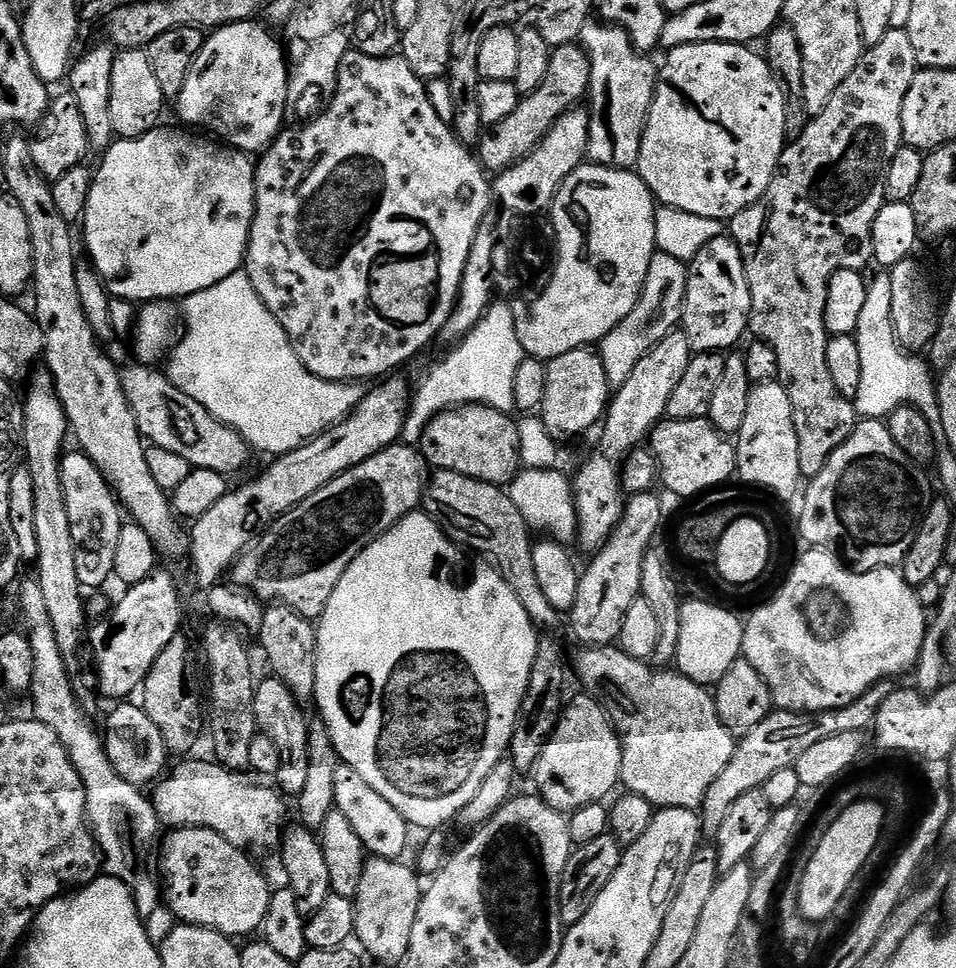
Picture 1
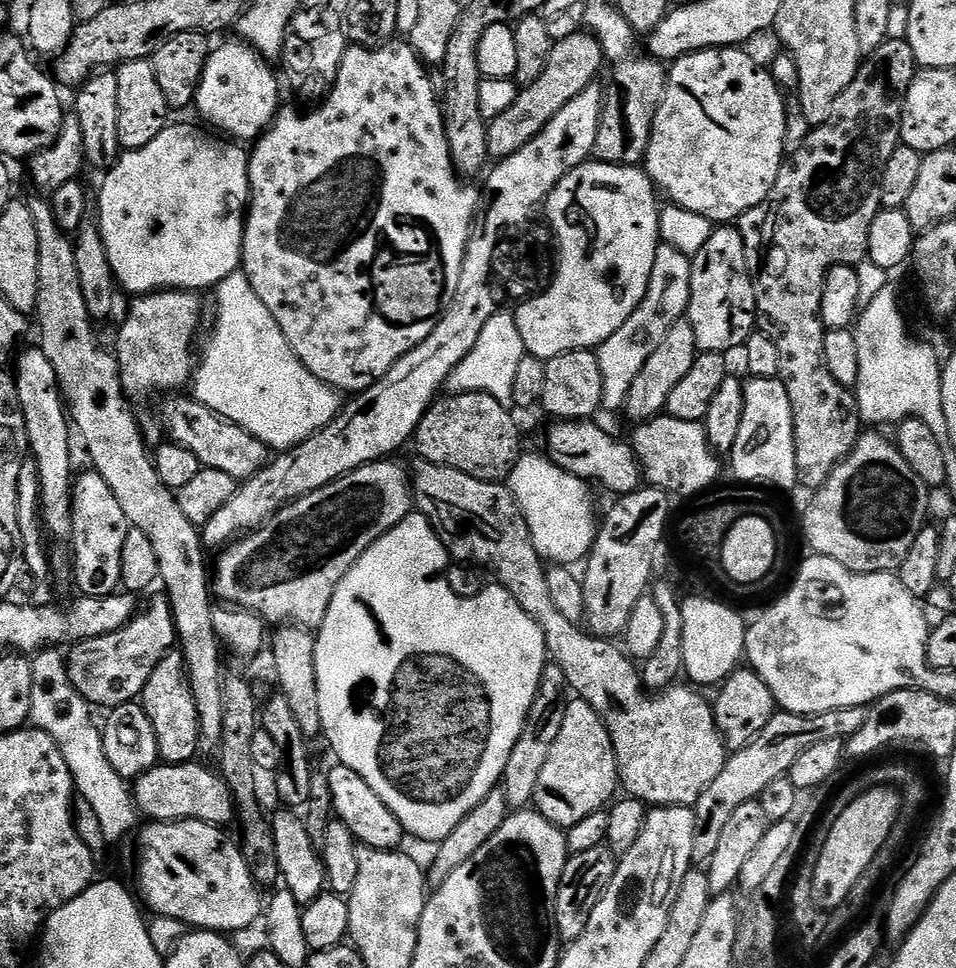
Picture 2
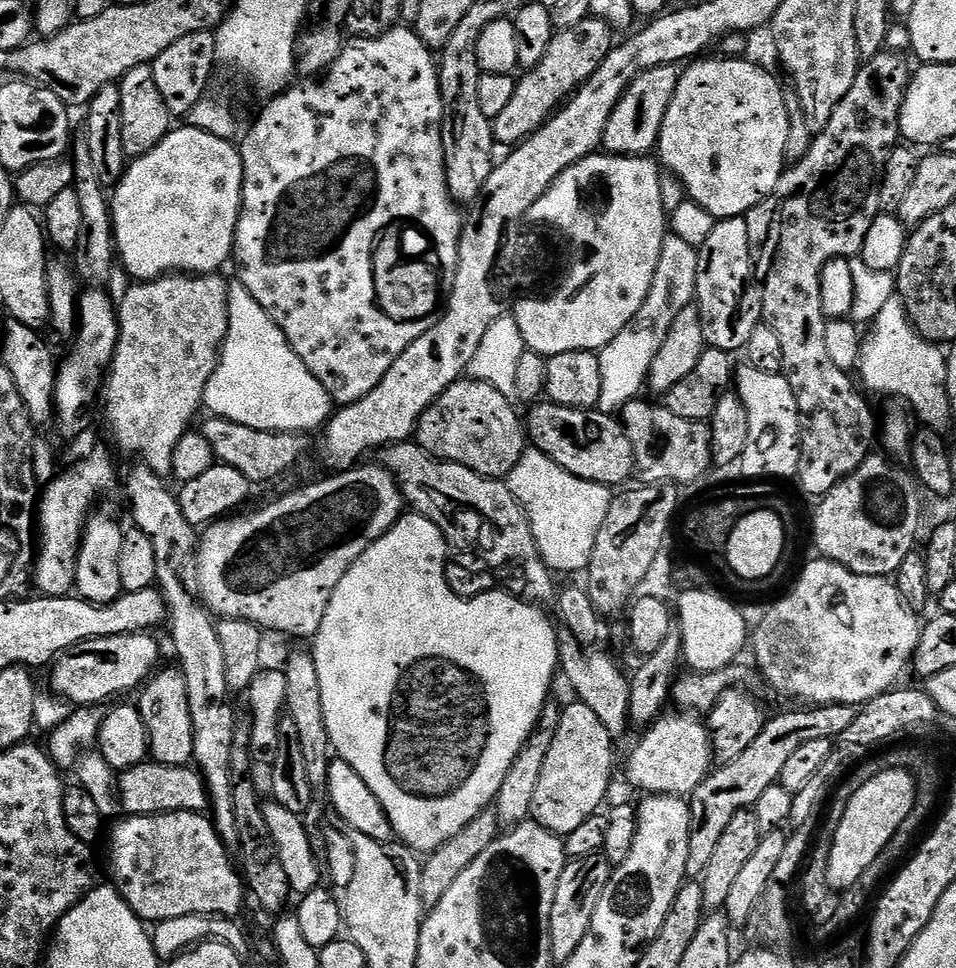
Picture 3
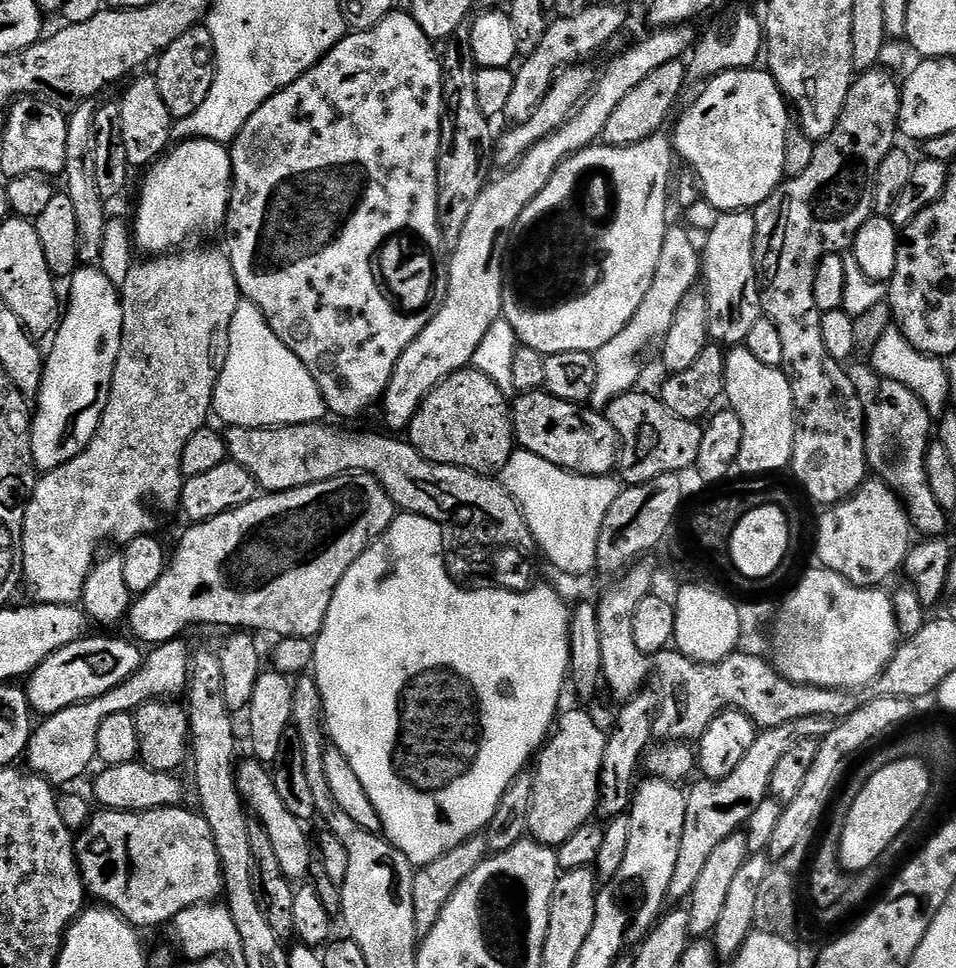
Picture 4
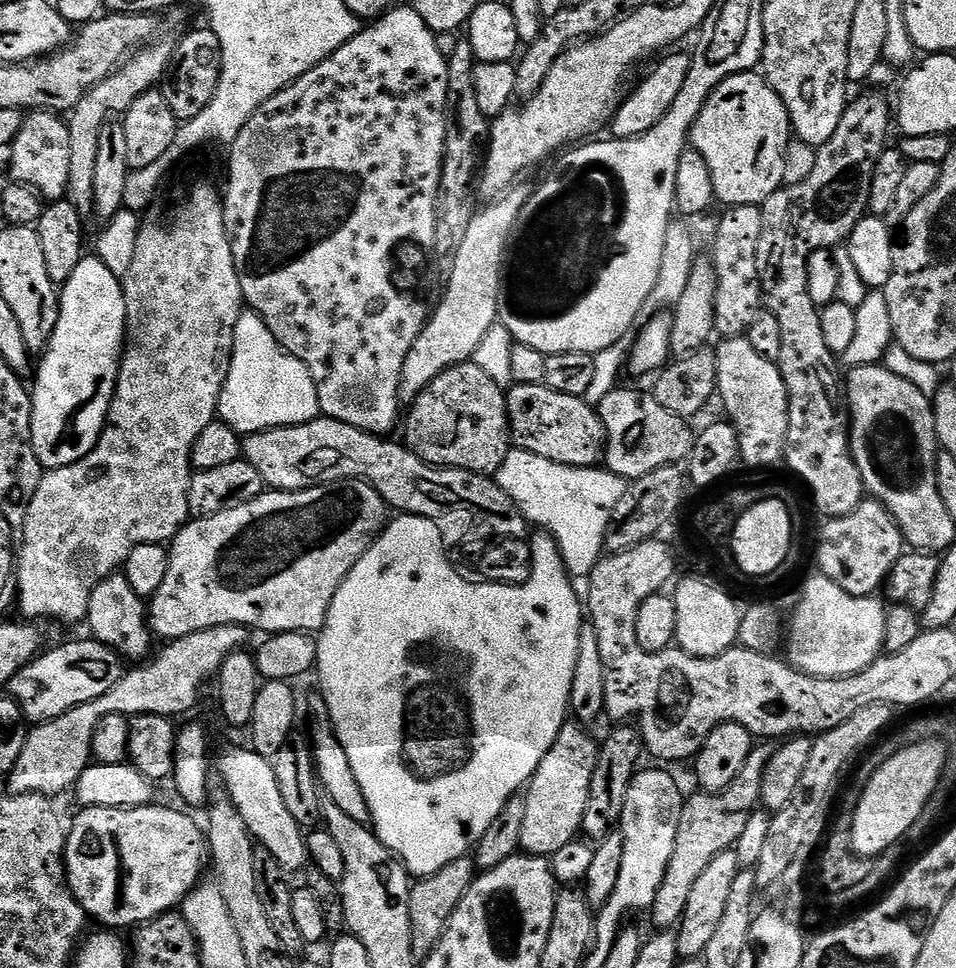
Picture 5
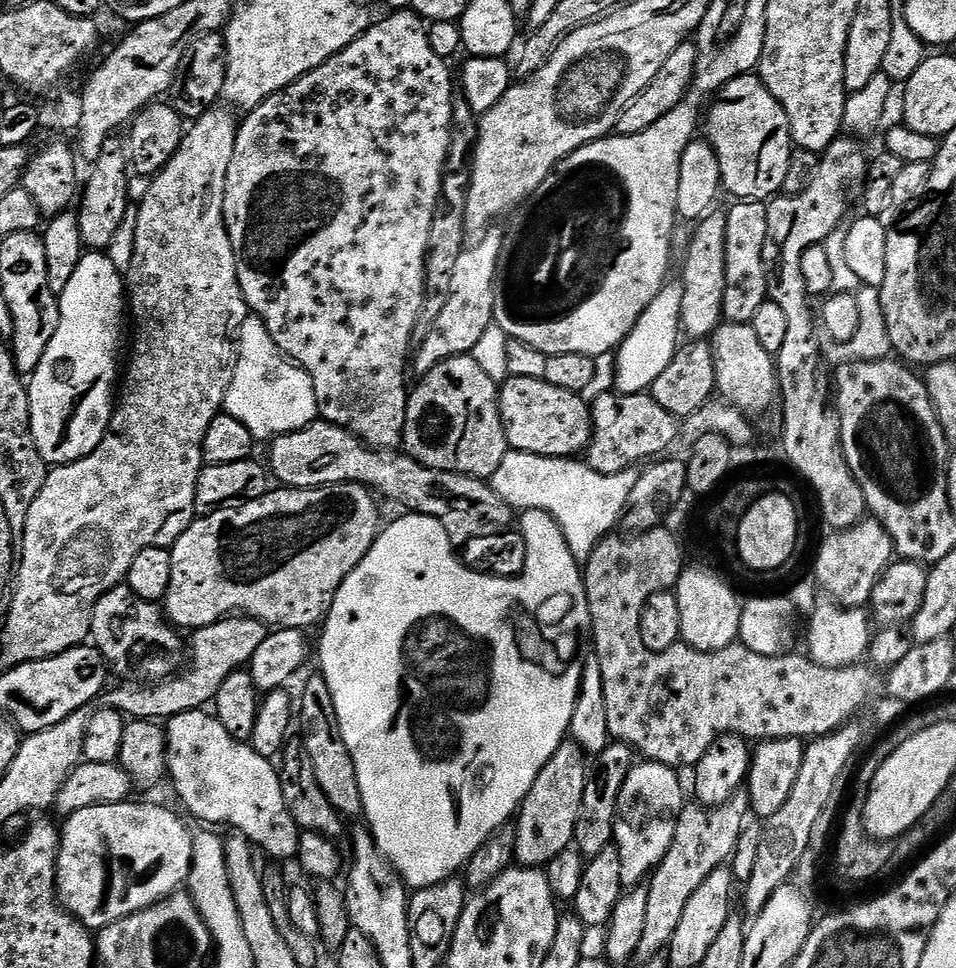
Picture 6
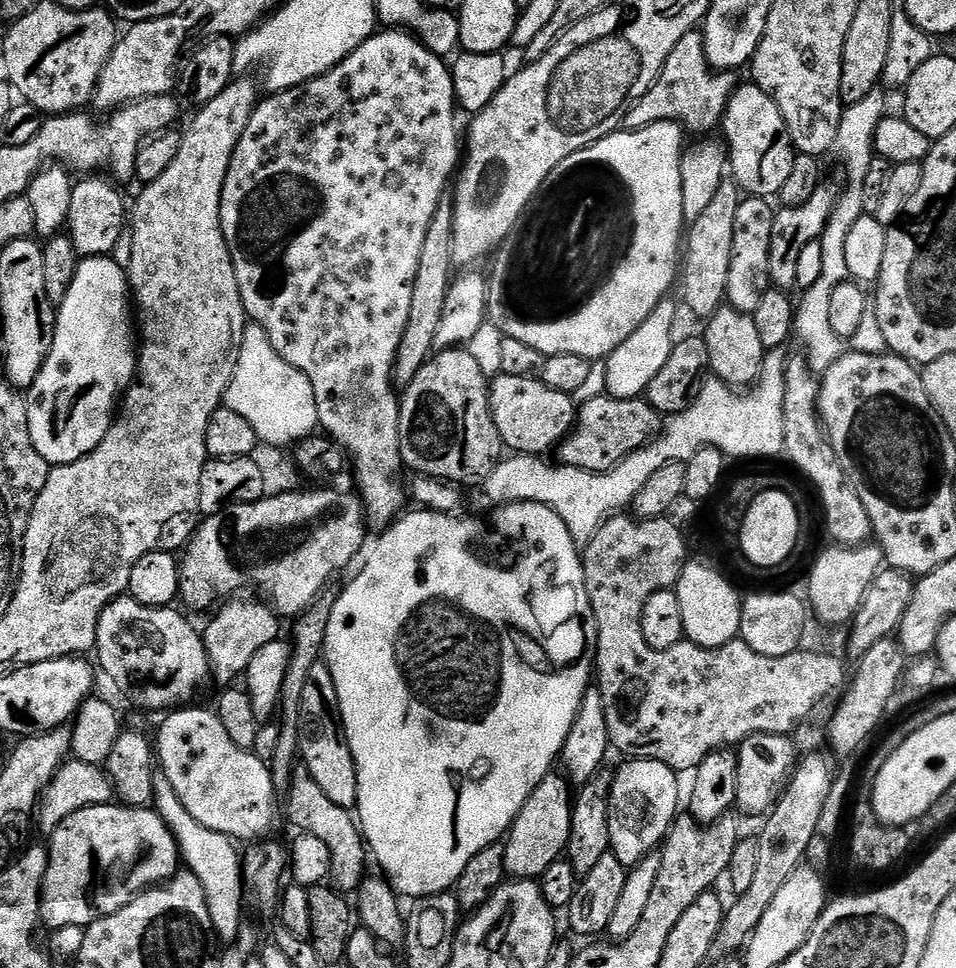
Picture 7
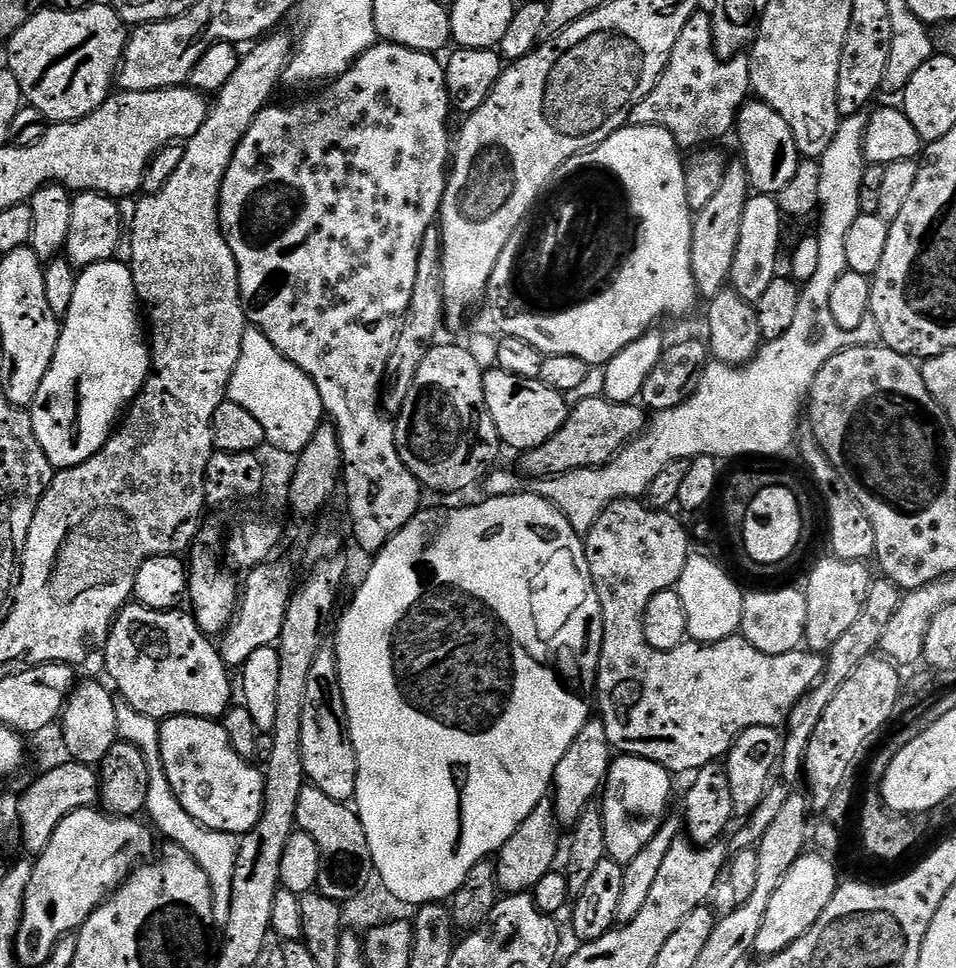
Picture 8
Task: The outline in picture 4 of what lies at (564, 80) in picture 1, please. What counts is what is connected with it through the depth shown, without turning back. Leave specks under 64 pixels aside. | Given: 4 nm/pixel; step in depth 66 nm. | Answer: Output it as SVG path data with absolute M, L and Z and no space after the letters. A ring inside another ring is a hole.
M594 2L582 14L575 18L562 18L556 16L551 21L538 44L538 50L534 54L523 57L515 69L514 87L510 98L506 101L506 110L502 114L503 119L508 119L509 125L524 124L542 106L542 98L550 90L550 86L556 81L557 75L566 68L581 62L591 61L591 56L599 48L604 48L620 31L628 24L628 12L620 4L600 4Z

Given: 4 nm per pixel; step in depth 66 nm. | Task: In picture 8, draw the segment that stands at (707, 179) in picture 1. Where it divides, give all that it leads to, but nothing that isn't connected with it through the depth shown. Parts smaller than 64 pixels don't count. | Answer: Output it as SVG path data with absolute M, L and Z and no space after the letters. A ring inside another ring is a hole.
M763 102L745 103L740 109L740 118L736 121L735 135L740 135L740 152L742 162L748 171L749 185L760 194L777 194L798 172L802 157L786 126L782 114L775 112L770 105Z

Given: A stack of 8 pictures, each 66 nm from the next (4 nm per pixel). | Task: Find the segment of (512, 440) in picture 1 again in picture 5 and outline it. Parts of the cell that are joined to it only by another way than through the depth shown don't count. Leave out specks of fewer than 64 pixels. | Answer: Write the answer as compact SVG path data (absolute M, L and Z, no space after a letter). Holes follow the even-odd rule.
M475 362L459 364L438 374L438 378L434 378L434 382L430 382L430 386L426 386L426 390L422 390L422 394L418 394L418 398L411 401L409 408L412 409L409 412L407 409L406 419L402 424L402 440L415 456L426 463L435 464L438 468L461 468L481 474L496 474L503 466L504 459L508 456L508 448L510 449L506 392Z

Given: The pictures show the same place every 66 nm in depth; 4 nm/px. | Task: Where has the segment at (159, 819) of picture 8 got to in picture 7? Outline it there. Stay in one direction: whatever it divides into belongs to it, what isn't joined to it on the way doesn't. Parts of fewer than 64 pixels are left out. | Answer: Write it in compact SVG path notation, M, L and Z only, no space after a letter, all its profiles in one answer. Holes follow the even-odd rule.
M163 770L157 771L154 778L154 794L156 795L154 807L160 817L166 822L166 826L172 831L172 837L176 840L176 846L180 849L180 859L183 867L198 878L202 884L202 890L206 896L206 906L210 910L210 922L213 933L221 941L235 941L239 934L242 921L242 910L244 908L245 891L244 876L240 873L241 853L232 837L210 830L178 802L178 794L174 794L174 786L170 786L170 778L166 778Z

